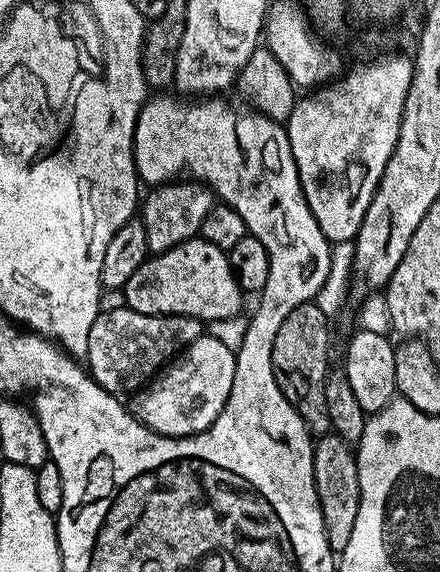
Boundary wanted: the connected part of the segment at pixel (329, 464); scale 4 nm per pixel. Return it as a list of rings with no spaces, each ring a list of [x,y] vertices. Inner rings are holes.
[[[330,431],[327,436],[314,440],[312,474],[316,494],[320,498],[320,510],[324,514],[324,530],[328,546],[340,554],[352,538],[352,526],[356,526],[356,510],[360,510],[360,474],[355,449],[344,438]]]

